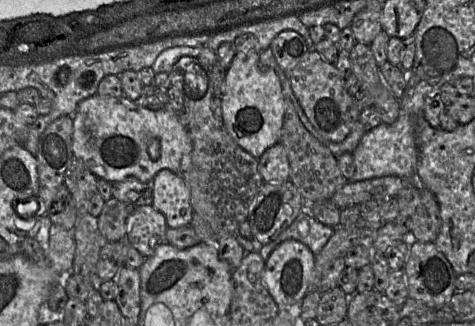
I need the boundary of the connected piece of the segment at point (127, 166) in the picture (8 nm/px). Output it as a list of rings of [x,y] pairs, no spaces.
[[[95,94],[82,100],[72,115],[72,151],[98,178],[111,183],[135,177],[150,183],[162,169],[182,175],[192,163],[192,142],[178,114],[169,108],[149,110],[125,96]]]

